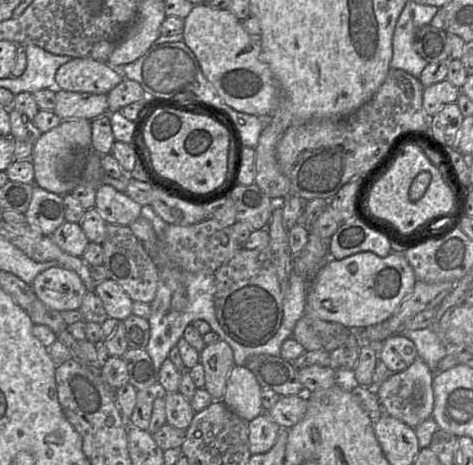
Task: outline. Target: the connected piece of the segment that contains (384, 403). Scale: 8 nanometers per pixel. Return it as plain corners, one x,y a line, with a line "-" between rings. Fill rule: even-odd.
417,357
415,361
404,371
390,376
377,390
376,395
383,409
383,413
390,415
411,428
432,417
434,409
433,373
428,365

